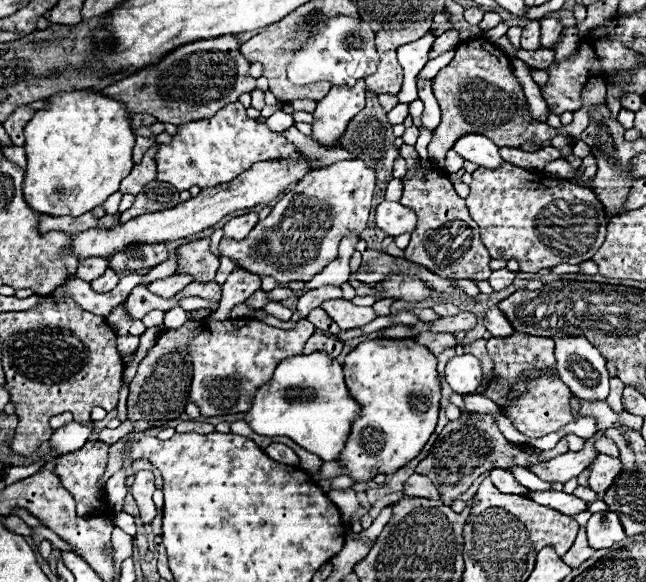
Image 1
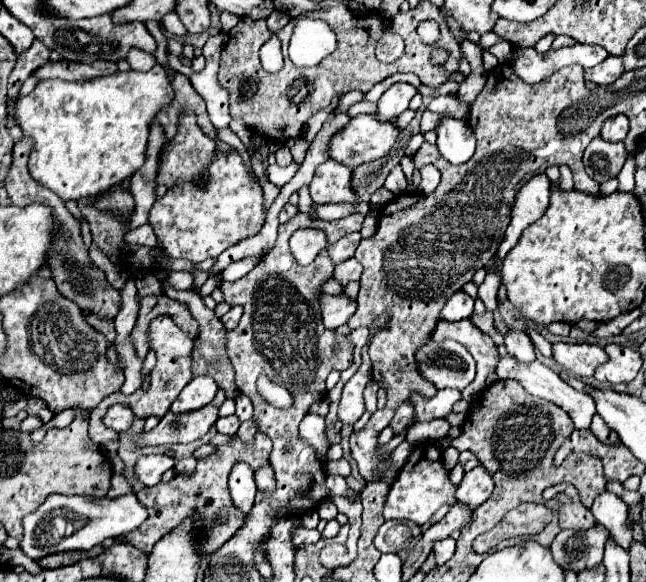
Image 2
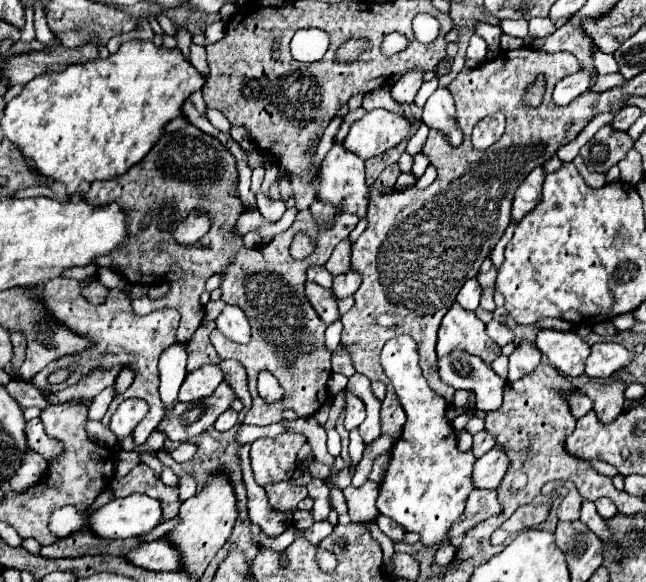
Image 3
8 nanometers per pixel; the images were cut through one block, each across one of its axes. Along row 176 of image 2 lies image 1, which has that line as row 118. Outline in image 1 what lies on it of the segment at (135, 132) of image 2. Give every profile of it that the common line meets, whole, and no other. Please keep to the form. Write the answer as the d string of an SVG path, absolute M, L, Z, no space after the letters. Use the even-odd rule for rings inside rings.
M74 90L50 98L48 110L38 110L26 124L26 176L24 200L38 214L82 216L114 192L132 170L134 132L124 104L108 100L98 92Z

